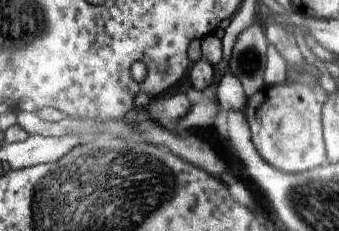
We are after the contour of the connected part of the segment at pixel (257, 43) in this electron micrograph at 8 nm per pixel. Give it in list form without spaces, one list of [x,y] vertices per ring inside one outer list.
[[[257,23],[241,31],[233,44],[227,71],[239,79],[247,97],[264,86],[266,53],[270,49],[265,31]]]

